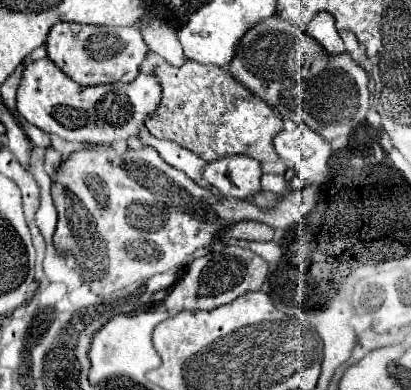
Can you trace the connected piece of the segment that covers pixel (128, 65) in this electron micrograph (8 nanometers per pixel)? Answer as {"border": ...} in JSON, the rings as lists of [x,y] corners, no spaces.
{"border":[[[55,24],[47,36],[47,56],[63,74],[75,80],[79,86],[99,86],[115,82],[133,82],[139,74],[139,64],[145,60],[149,48],[141,38],[137,26],[107,28],[85,24]]]}

